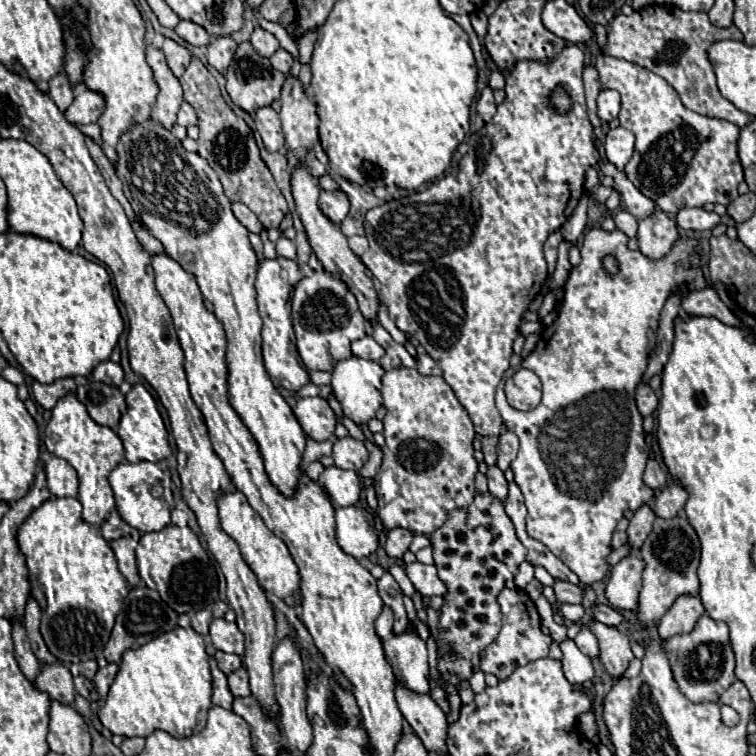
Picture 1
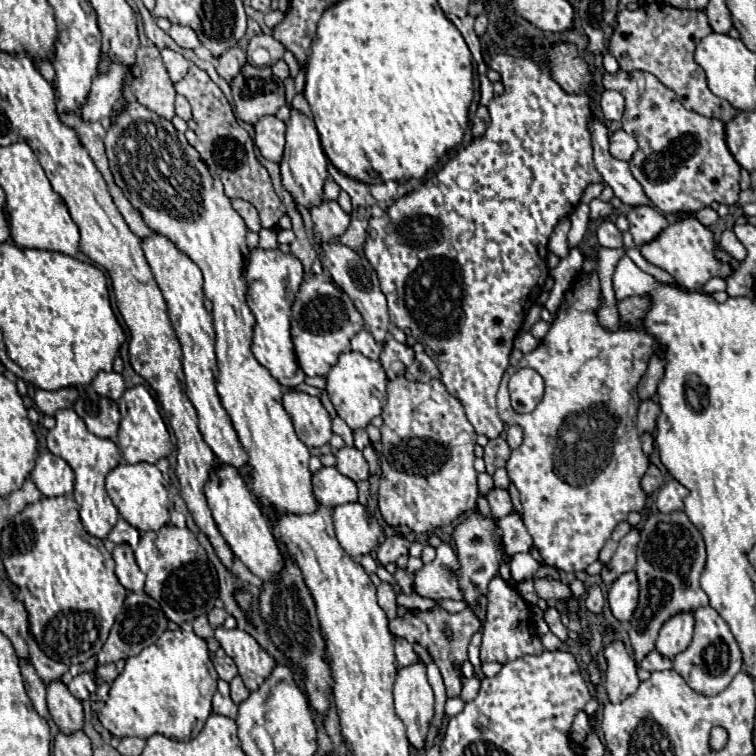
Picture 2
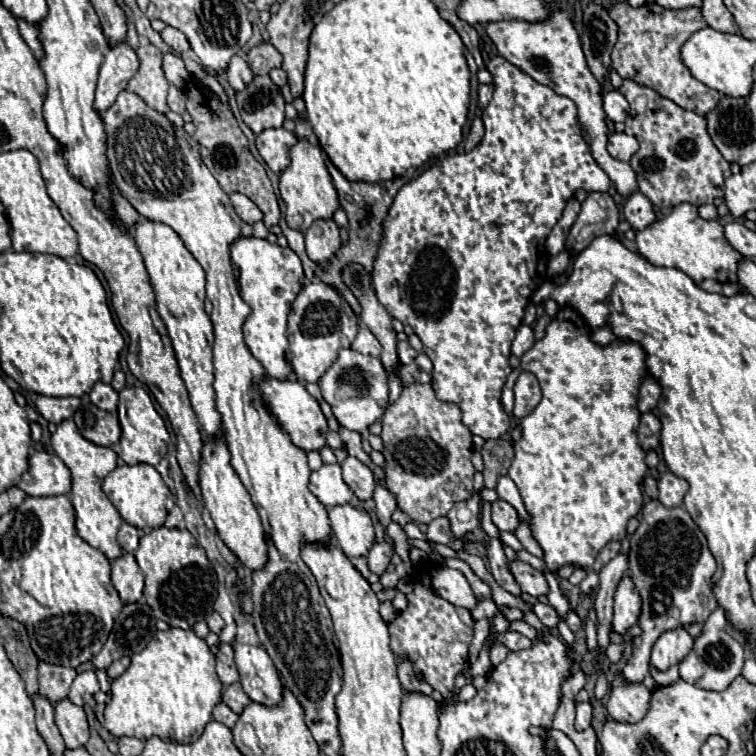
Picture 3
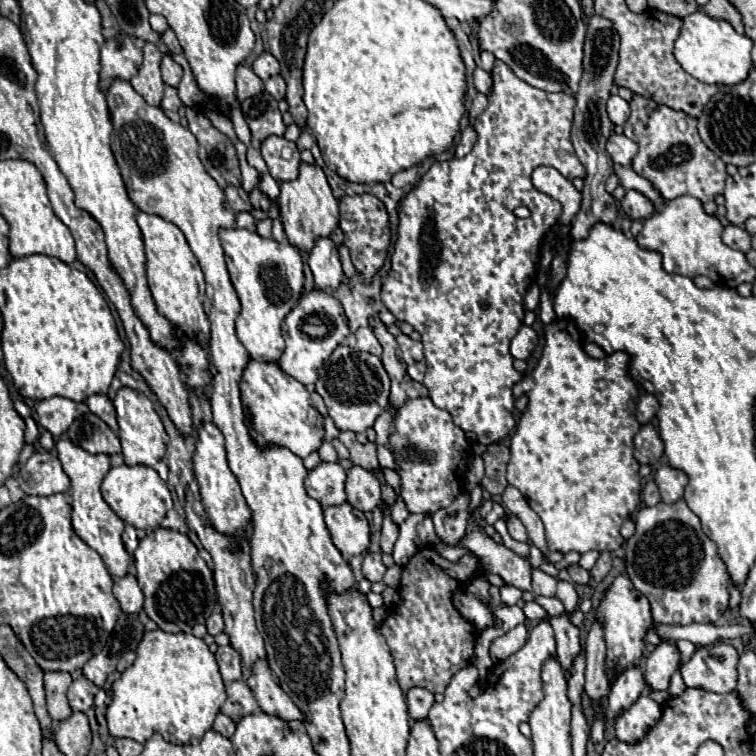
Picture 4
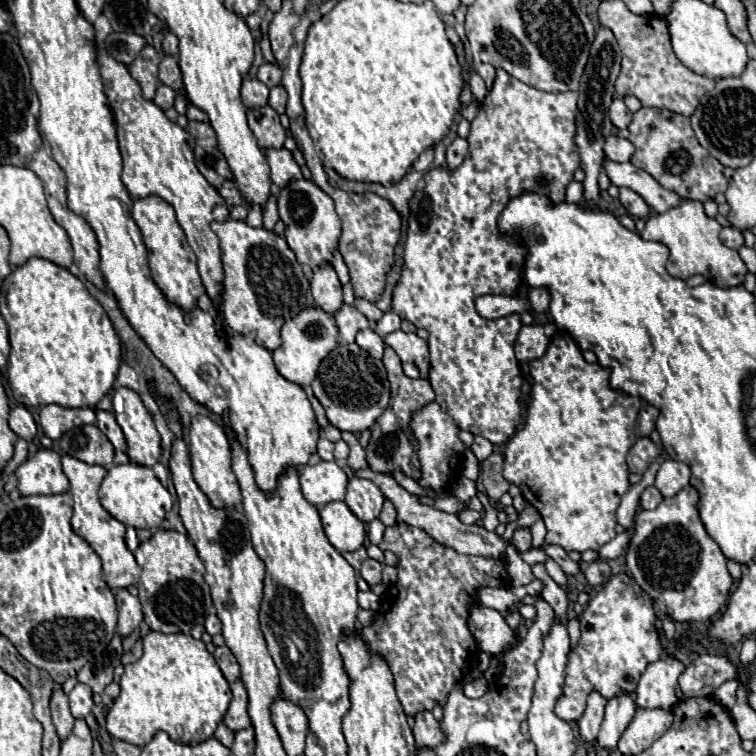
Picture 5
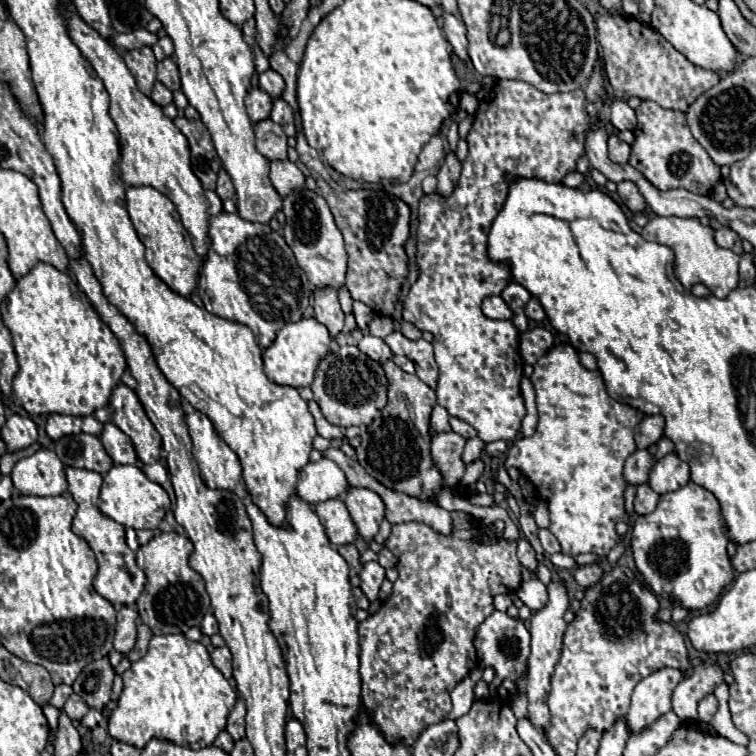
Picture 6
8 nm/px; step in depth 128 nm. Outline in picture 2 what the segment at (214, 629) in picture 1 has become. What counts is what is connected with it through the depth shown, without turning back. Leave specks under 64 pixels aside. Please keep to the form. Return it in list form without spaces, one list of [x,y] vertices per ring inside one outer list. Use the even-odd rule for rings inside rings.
[[[218,626],[214,636],[218,644],[224,648],[224,652],[236,662],[246,688],[256,690],[274,668],[272,656],[264,652],[260,644],[240,628],[226,630],[224,626]]]

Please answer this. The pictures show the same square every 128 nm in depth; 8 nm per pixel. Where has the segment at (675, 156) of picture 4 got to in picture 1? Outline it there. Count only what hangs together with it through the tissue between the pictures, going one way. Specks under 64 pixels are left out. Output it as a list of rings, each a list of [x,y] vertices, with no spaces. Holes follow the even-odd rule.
[[[600,54],[596,68],[602,88],[614,88],[622,96],[620,126],[636,136],[636,150],[624,172],[644,196],[666,214],[706,202],[728,206],[738,198],[738,184],[744,176],[738,160],[740,130],[732,122],[688,110],[664,78],[638,64]]]

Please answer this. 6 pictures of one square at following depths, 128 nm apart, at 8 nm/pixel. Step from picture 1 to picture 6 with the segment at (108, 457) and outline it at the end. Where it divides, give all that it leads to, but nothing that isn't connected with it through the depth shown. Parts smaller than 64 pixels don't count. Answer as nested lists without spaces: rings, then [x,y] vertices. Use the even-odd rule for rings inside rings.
[[[68,466],[66,480],[68,480],[68,486],[70,486],[68,490],[70,490],[74,502],[78,504],[78,510],[76,510],[76,516],[72,522],[72,532],[76,536],[84,538],[98,558],[100,568],[98,568],[98,574],[94,578],[96,592],[102,594],[112,604],[134,604],[136,598],[140,596],[140,592],[144,590],[146,576],[138,568],[138,564],[134,560],[134,552],[128,548],[126,540],[124,540],[124,526],[114,522],[112,518],[104,516],[98,510],[98,494],[100,494],[100,486],[102,486],[102,476],[98,472],[92,472],[92,470]]]

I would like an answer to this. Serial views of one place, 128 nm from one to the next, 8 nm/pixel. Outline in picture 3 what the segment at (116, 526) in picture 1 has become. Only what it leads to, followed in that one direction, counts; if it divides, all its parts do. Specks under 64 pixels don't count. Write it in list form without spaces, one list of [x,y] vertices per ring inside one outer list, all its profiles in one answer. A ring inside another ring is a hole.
[[[122,522],[118,530],[118,544],[124,552],[134,552],[139,546],[140,532],[128,522]]]

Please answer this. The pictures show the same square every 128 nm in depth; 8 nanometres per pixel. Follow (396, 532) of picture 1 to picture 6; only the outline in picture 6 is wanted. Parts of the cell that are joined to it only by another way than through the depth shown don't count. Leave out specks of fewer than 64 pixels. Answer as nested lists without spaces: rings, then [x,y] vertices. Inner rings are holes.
[[[366,562],[360,570],[360,588],[364,590],[364,594],[368,596],[368,600],[376,600],[378,598],[378,590],[380,584],[384,582],[384,568],[378,562]]]

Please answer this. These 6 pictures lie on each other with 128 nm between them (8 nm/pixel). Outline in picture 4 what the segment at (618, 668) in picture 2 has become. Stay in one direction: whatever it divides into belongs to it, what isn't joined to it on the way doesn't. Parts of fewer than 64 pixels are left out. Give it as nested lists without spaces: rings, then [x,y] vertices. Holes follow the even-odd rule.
[[[640,696],[616,718],[616,736],[620,736],[620,740],[636,740],[636,736],[644,736],[644,728],[652,728],[656,720],[660,720],[660,704],[650,696]]]

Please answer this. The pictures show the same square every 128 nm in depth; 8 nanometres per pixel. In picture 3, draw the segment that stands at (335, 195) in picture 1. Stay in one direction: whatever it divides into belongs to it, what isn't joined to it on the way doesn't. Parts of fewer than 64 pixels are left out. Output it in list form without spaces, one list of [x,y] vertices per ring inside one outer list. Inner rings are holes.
[[[332,218],[316,220],[306,230],[306,252],[316,262],[326,262],[334,258],[334,252],[340,248],[340,228]]]

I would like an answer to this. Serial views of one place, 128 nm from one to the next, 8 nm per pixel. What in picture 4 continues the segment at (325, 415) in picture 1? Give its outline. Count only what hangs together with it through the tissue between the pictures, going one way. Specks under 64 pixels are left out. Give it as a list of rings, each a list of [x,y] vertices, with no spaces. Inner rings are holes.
[[[250,360],[240,382],[240,392],[242,392],[242,404],[246,410],[248,422],[252,426],[252,438],[260,446],[266,446],[266,444],[286,446],[300,458],[306,458],[310,452],[320,448],[324,440],[322,414],[312,404],[304,384],[288,376],[274,362]]]

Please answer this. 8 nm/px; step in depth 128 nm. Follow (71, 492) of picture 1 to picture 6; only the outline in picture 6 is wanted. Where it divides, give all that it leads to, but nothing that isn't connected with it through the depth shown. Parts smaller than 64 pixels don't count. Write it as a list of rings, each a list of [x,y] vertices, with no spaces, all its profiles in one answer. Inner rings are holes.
[[[38,450],[12,468],[12,482],[22,494],[60,496],[68,490],[64,464],[52,450]]]

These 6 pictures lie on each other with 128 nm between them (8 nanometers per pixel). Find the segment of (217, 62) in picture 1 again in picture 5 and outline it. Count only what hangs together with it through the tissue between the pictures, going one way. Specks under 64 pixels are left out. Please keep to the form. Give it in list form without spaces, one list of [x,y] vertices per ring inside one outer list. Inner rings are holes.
[[[244,78],[242,80],[242,102],[246,108],[260,108],[268,102],[268,86],[262,84],[258,78]]]

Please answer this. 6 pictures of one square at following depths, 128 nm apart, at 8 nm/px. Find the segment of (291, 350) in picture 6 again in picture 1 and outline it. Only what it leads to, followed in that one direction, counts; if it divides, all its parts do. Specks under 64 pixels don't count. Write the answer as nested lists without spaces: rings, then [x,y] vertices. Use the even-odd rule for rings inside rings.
[[[326,270],[312,272],[296,284],[292,296],[292,324],[296,332],[296,348],[308,370],[332,370],[340,360],[352,356],[350,338],[360,338],[360,328],[362,336],[366,336],[366,320],[360,314],[354,294],[340,278],[334,278]]]

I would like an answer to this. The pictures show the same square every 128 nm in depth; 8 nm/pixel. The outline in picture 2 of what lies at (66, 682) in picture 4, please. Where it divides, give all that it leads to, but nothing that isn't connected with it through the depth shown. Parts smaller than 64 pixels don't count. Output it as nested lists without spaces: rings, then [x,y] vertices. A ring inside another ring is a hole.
[[[32,634],[28,636],[28,650],[30,650],[30,662],[34,664],[38,676],[40,676],[46,684],[52,682],[52,680],[60,680],[62,674],[68,672],[68,666],[64,666],[64,664],[52,660],[52,658],[48,658],[48,656],[40,650],[40,646],[36,644],[36,640],[34,640]]]

